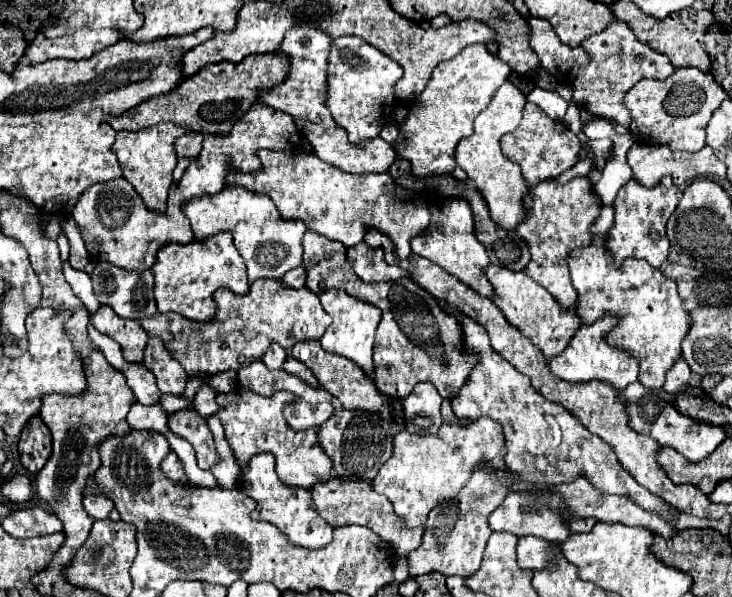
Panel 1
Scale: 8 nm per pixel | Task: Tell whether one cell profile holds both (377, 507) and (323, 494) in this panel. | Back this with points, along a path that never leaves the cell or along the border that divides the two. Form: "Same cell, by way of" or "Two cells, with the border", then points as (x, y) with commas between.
Same cell, by way of (366, 503), (345, 498)

